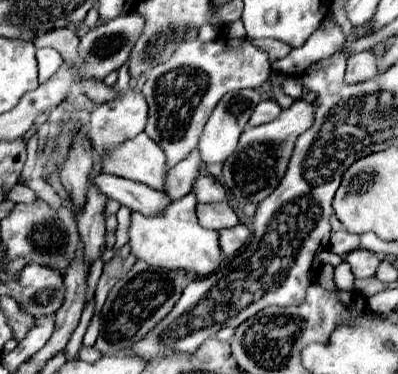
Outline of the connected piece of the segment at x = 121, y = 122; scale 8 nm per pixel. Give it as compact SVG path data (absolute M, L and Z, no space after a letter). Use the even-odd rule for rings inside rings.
M124 63L120 69L118 69L118 83L114 85L120 95L112 101L112 103L104 103L100 107L96 107L92 111L92 119L88 123L88 139L92 143L92 149L98 157L102 157L106 151L118 147L120 143L124 143L126 139L132 139L136 137L140 131L144 131L146 127L146 113L148 113L148 105L144 103L144 97L140 93L134 93L128 85L130 81L130 73L128 73L128 63Z

